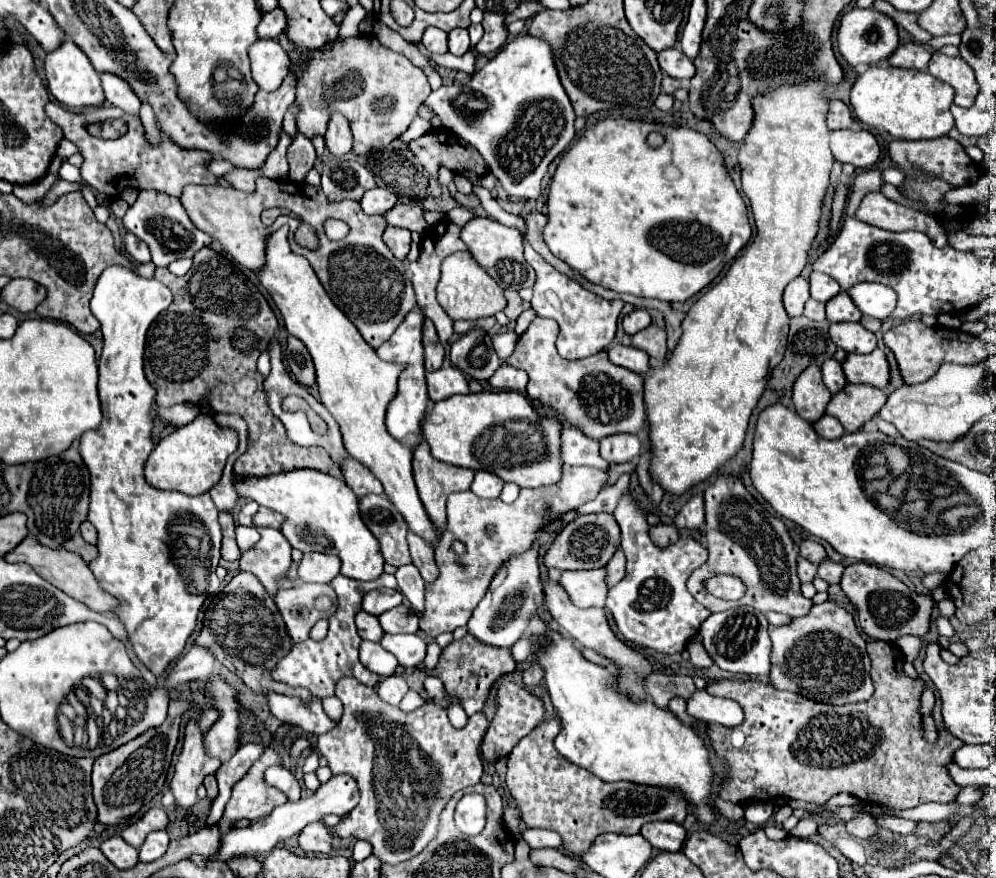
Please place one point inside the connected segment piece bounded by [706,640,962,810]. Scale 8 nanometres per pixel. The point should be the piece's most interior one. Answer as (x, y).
(787, 746)

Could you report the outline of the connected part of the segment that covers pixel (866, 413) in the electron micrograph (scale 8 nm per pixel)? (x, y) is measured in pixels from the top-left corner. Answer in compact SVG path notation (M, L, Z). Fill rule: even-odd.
M846 384L832 396L826 412L840 420L846 432L858 432L886 404L886 394L868 384Z

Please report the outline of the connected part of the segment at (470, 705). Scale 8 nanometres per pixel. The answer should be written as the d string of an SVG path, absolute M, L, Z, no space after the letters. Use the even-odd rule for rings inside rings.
M466 634L460 642L452 642L446 650L442 650L440 662L438 662L436 670L432 670L432 674L442 680L446 694L450 698L458 698L464 712L468 716L472 716L484 708L494 682L506 674L512 674L514 670L516 670L516 662L512 660L508 650L486 646Z

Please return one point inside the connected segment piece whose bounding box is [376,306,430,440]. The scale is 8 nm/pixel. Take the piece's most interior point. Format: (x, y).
(405, 416)

